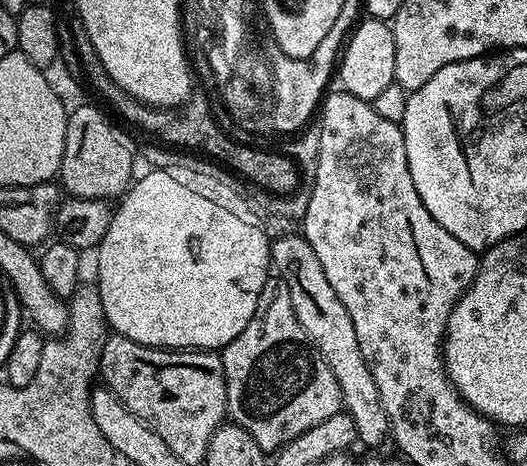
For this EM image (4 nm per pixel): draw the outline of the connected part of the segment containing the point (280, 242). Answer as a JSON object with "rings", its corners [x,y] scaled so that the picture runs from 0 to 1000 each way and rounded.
{"rings":[[[569,502],[526,506],[514,517],[512,530],[514,573],[522,590],[533,592],[543,614],[550,614],[550,648],[558,657],[558,674],[565,691],[573,691],[573,708],[581,708],[586,732],[622,779],[641,820],[649,876],[670,899],[677,918],[677,946],[698,961],[721,961],[729,951],[734,955],[740,921],[725,854],[717,845],[717,820],[710,820],[710,803],[702,803],[694,768],[687,768],[679,717],[672,717],[672,691],[664,691],[664,674],[657,674],[649,639],[634,631],[634,614],[626,614],[626,603],[619,599],[619,579],[611,579],[603,545],[596,545],[588,519],[581,519]]]}

